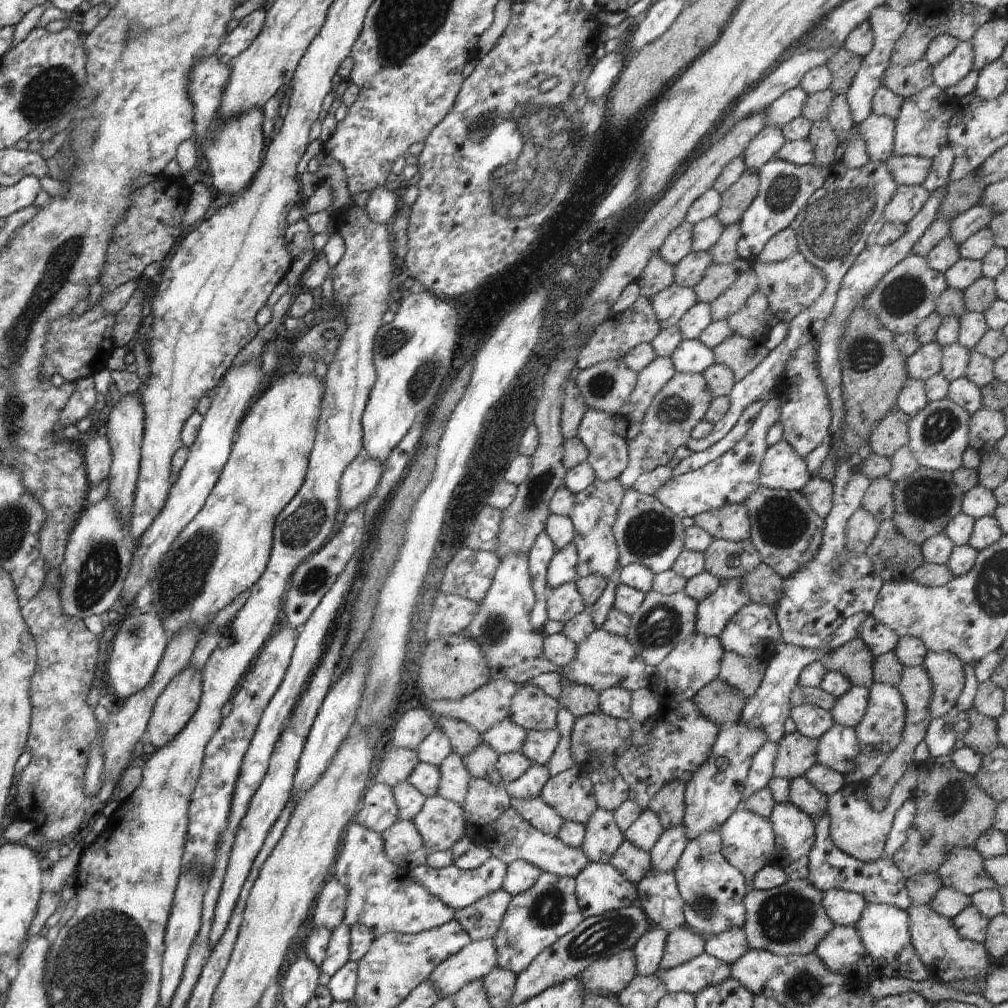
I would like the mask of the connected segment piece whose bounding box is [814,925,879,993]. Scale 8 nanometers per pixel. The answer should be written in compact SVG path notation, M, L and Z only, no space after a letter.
M834 925L830 932L821 938L818 946L815 948L815 952L822 962L828 967L831 973L841 974L845 976L846 993L852 990L865 990L868 988L867 979L873 978L878 974L875 968L875 962L870 953L863 945L862 939L856 930L856 927Z

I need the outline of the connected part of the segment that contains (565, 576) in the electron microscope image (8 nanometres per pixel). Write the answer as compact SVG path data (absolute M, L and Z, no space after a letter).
M573 542L557 549L547 568L547 583L550 589L575 581L578 578L575 569L577 564L577 546Z

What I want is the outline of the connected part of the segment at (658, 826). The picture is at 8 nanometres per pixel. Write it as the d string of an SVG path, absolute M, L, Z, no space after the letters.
M646 809L623 832L623 835L626 841L631 842L640 850L650 852L664 831L658 815L650 809Z

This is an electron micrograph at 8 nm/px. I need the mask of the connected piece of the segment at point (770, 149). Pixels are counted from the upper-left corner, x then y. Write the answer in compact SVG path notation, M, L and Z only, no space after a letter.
M764 127L760 134L749 142L749 146L742 152L747 168L759 169L784 146L785 138L781 127Z

